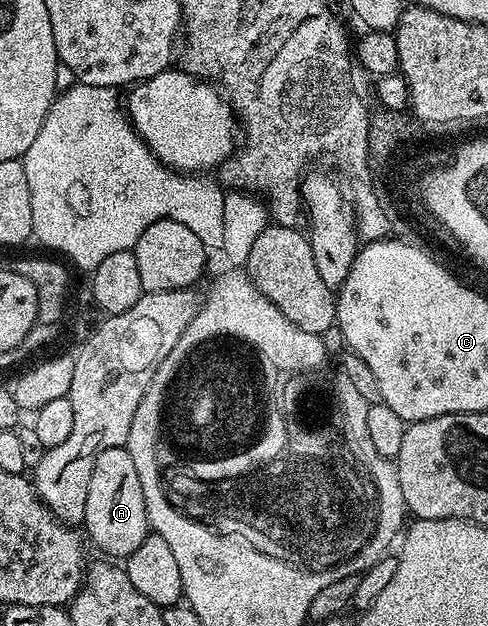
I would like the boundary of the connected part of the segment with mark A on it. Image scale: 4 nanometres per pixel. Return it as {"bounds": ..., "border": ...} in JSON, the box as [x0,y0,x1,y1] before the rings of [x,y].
{"bounds":[82,446,149,561],"border":[[[126,446],[105,449],[93,461],[93,477],[89,477],[89,497],[85,497],[82,526],[87,527],[86,538],[95,542],[96,549],[115,561],[126,560],[149,534],[141,480],[137,478],[133,457],[129,457]]]}

